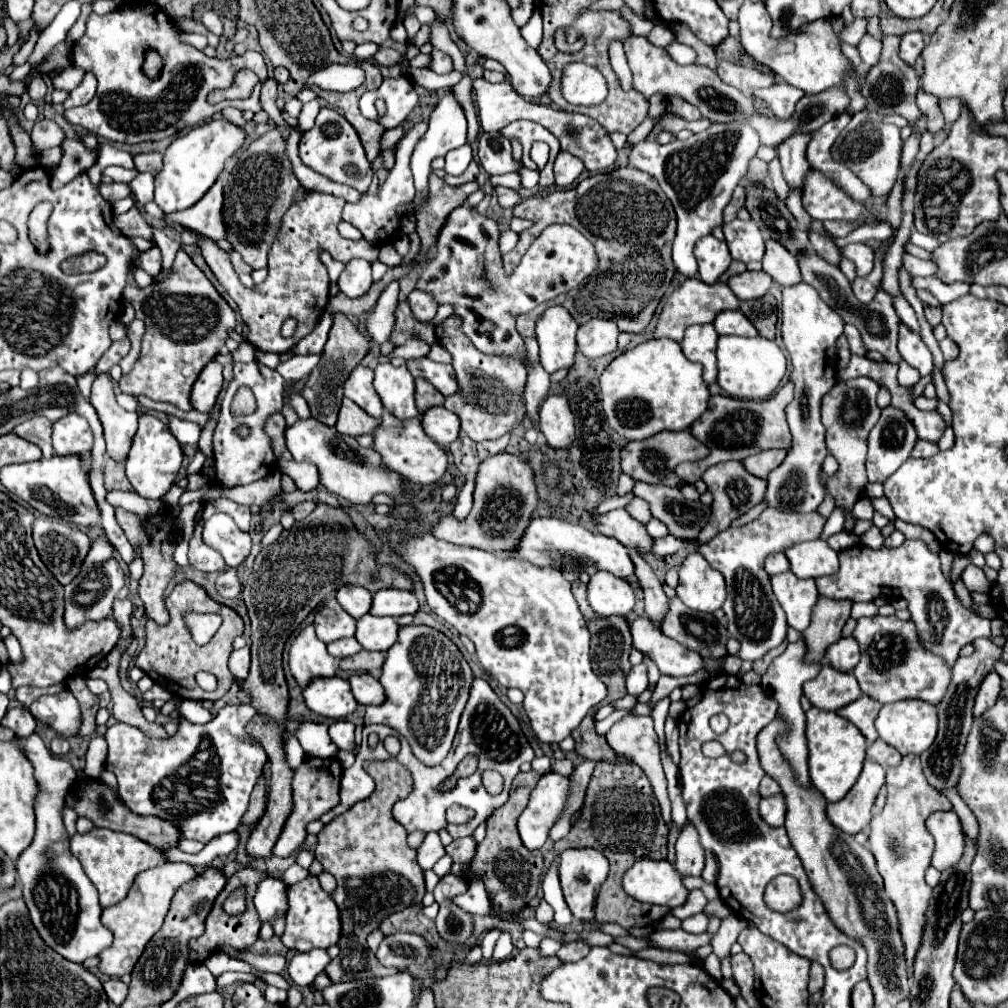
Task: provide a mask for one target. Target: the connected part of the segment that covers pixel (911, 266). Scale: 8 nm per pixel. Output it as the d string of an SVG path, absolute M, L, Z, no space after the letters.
M904 254L904 270L912 276L934 276L934 264L912 254Z

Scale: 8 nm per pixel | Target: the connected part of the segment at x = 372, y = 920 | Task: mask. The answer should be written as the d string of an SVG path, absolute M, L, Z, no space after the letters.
M396 758L364 762L364 770L374 778L376 790L370 798L356 802L350 810L326 824L318 834L314 850L324 872L330 872L338 882L332 898L342 914L342 938L338 942L340 954L324 970L332 982L392 974L370 952L366 936L370 930L380 926L382 916L420 904L424 896L424 870L416 862L416 850L406 842L408 832L392 816L392 806L412 792L412 776Z

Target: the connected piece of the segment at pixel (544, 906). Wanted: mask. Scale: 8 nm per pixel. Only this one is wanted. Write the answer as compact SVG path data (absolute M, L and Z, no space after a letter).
M542 900L542 902L540 902L540 906L536 908L536 920L538 920L538 922L542 922L542 924L546 926L546 924L552 920L552 916L554 916L554 910L550 908L550 904L548 904L546 900Z

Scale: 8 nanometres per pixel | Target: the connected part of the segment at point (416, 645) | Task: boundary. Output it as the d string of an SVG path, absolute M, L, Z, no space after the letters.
M430 626L400 628L396 644L388 650L380 682L386 690L386 702L368 706L364 724L386 724L402 734L414 756L426 764L440 764L454 740L460 714L468 702L472 670L456 644Z

